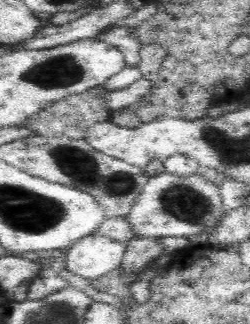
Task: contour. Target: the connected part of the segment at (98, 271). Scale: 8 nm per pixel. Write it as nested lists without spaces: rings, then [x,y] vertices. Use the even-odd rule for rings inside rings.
[[[92,234],[66,250],[67,267],[85,279],[100,278],[121,266],[126,249],[106,234]]]

